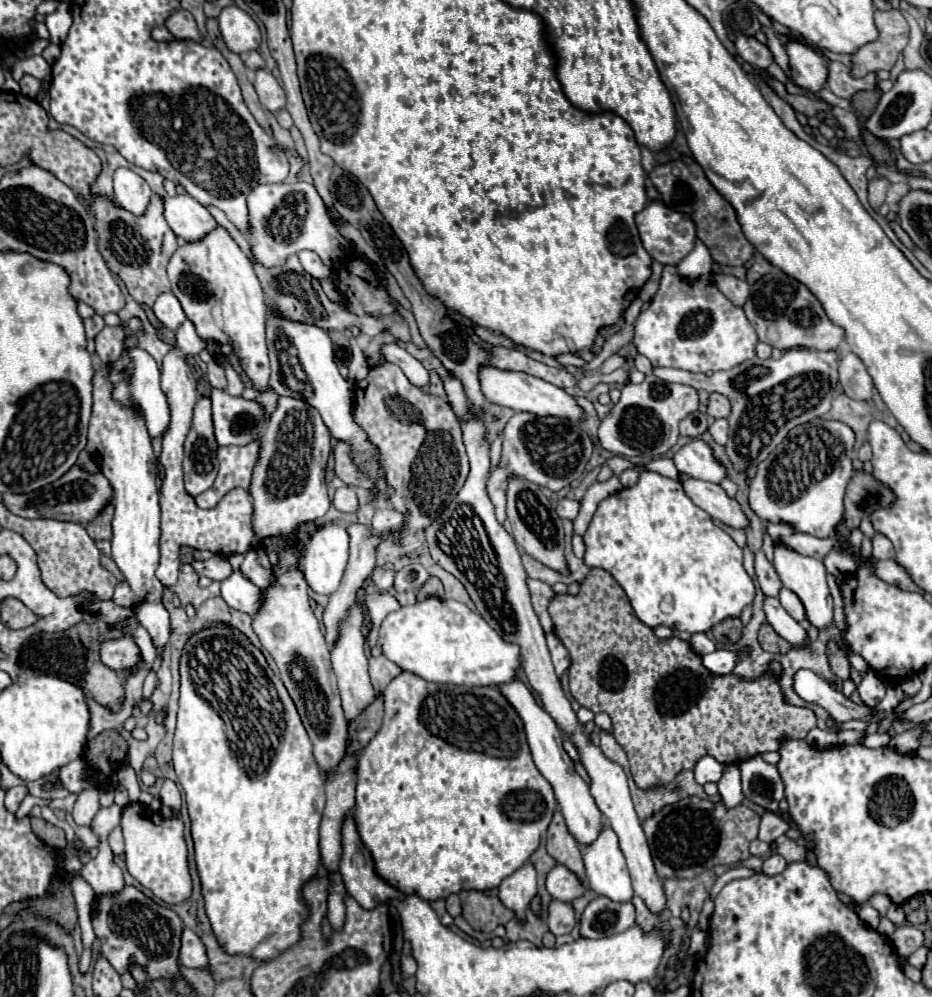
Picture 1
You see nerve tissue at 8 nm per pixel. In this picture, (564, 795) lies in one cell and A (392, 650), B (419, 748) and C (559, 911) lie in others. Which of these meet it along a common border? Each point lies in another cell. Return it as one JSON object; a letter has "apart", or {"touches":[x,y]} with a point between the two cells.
{"A":{"touches":[508,682]},"B":{"touches":[528,746]},"C":"apart"}

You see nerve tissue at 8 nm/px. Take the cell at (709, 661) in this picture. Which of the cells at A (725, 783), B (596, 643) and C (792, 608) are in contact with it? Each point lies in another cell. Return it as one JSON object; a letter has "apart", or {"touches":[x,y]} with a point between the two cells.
{"A":"apart","B":{"touches":[709,671]},"C":"apart"}

